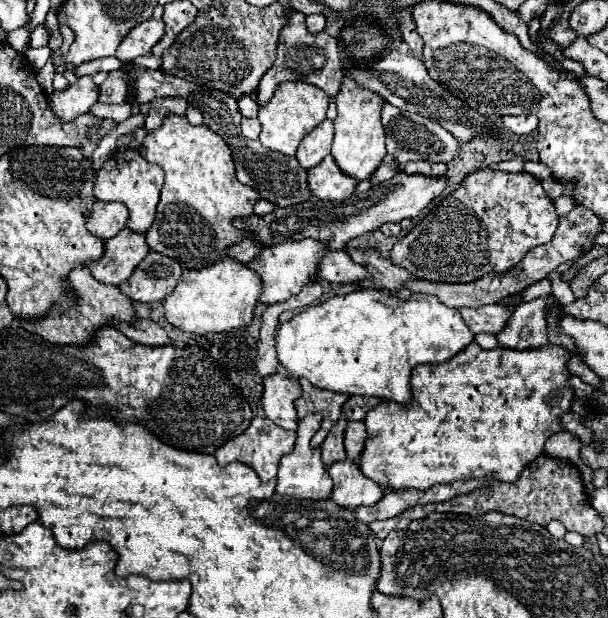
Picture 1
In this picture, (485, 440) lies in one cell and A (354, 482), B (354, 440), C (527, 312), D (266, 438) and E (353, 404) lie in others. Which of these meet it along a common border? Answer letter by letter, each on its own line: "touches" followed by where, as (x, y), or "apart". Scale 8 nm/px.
A: touches (368, 477)
B: touches (364, 440)
C: touches (525, 349)
D: apart
E: touches (371, 409)

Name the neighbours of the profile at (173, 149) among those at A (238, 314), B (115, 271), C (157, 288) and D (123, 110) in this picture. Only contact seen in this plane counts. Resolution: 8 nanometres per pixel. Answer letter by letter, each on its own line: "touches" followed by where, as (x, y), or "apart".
A: touches (205, 267)
B: touches (146, 242)
C: touches (168, 257)
D: apart

